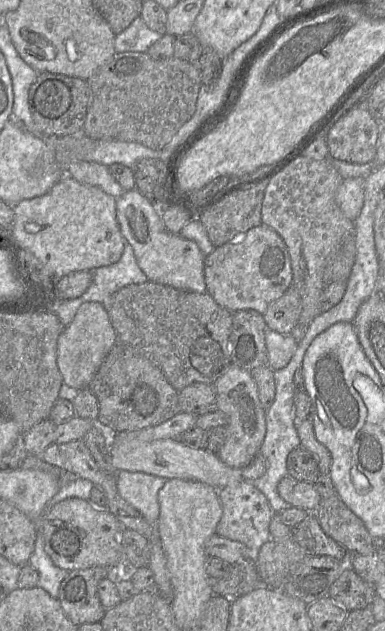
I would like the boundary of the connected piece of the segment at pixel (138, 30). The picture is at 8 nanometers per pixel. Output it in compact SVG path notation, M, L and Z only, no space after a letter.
M141 16L135 18L123 32L115 35L114 48L116 53L141 52L147 50L159 41L163 35L147 27Z

